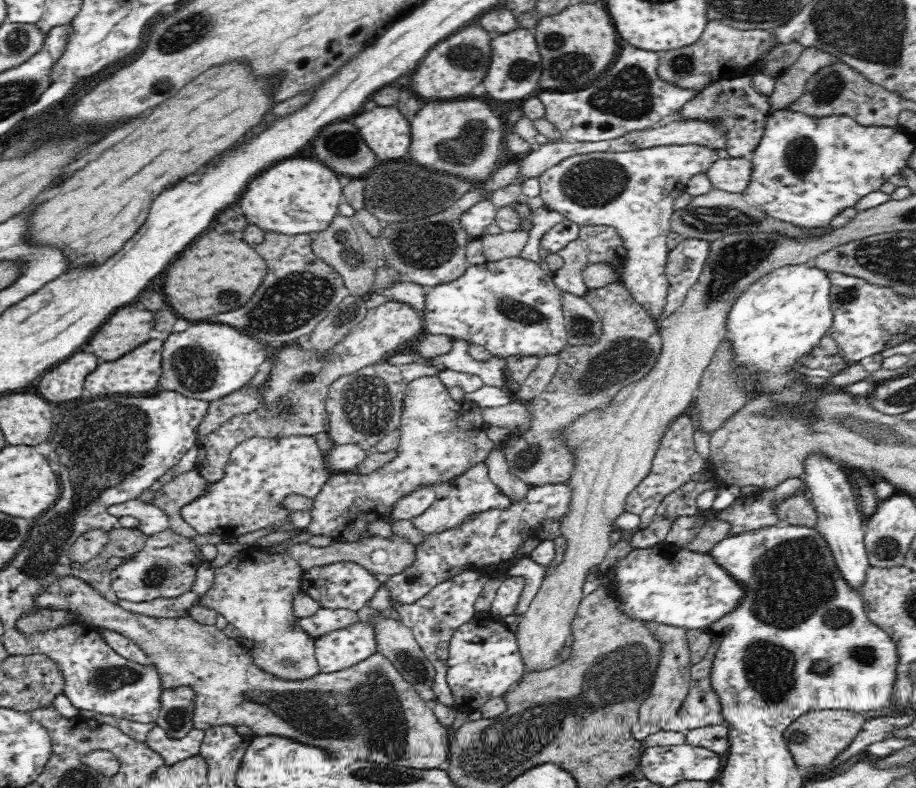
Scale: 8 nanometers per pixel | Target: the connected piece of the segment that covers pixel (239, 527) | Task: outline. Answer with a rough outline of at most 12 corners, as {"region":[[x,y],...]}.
{"region":[[311,436],[243,440],[179,513],[198,535],[293,532],[333,475]]}

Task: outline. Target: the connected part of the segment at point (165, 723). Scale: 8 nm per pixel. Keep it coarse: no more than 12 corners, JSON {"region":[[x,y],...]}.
{"region":[[192,687],[162,688],[157,725],[170,738],[193,728]]}

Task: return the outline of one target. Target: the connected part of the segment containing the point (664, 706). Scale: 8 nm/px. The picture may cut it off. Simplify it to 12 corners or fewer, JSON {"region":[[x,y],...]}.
{"region":[[646,623],[660,664],[637,712],[666,724],[689,691],[686,627]]}

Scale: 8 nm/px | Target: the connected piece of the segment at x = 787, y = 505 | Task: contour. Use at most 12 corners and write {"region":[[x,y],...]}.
{"region":[[807,493],[776,506],[779,525],[817,527],[814,503]]}

